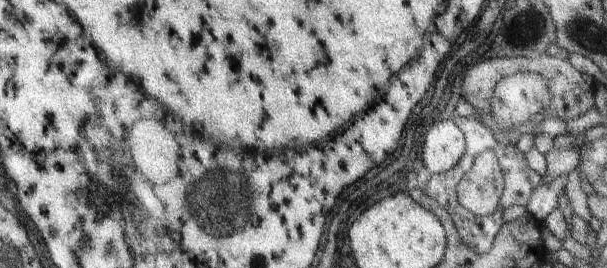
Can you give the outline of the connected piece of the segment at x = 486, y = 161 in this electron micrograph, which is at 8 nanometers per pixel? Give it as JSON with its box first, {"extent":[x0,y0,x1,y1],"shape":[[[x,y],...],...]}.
{"extent":[455,149,503,215],"shape":[[[484,149],[474,157],[469,171],[455,186],[458,204],[475,215],[490,214],[503,189],[501,167],[492,149]]]}

